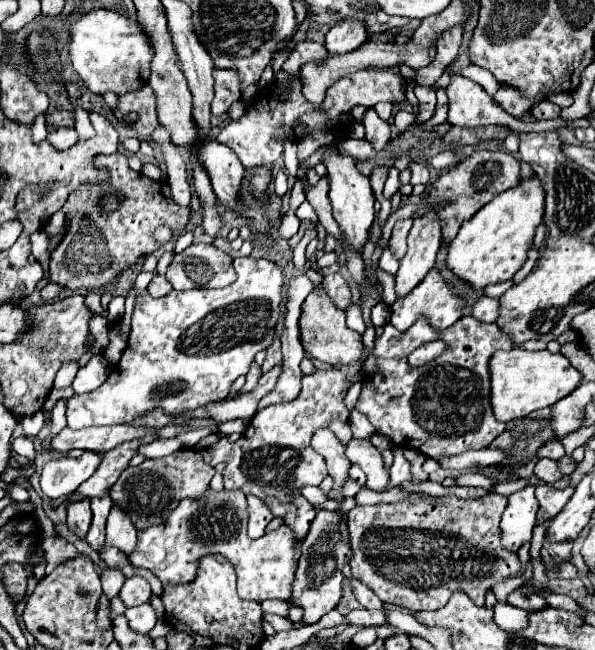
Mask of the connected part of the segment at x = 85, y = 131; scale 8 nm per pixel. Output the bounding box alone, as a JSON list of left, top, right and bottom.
[69,100,95,139]

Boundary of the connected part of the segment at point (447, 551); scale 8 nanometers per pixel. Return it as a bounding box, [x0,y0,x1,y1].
[347,493,523,611]

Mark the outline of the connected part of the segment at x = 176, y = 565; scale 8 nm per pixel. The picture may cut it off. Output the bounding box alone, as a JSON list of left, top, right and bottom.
[129,491,301,601]

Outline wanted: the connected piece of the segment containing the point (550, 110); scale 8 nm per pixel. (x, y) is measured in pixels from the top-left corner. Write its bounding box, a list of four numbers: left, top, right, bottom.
[531,101,561,119]

